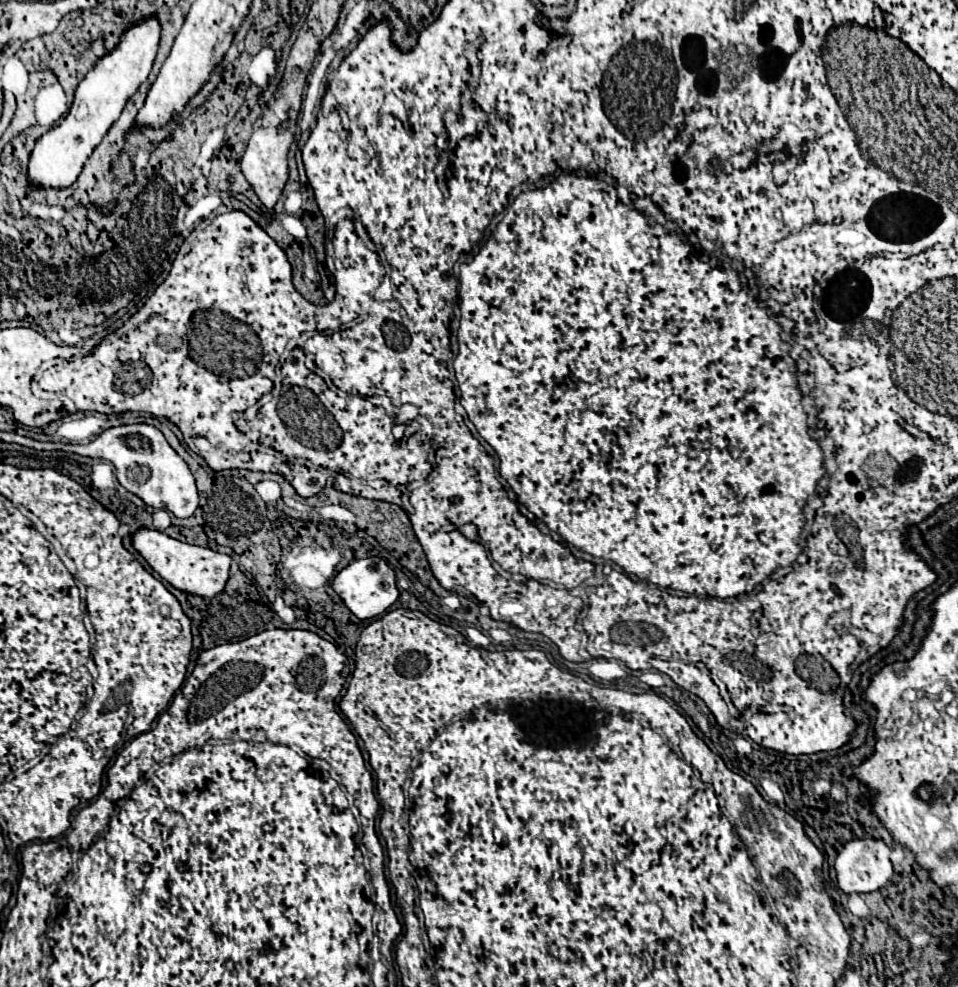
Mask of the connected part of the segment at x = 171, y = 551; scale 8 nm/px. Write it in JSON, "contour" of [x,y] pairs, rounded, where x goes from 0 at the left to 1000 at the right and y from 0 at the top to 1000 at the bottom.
{"contour":[[[144,534],[138,540],[138,552],[140,556],[152,566],[152,570],[169,585],[173,587],[180,595],[186,599],[207,603],[211,607],[221,607],[228,601],[234,599],[234,593],[238,589],[238,576],[240,576],[240,564],[232,562],[228,558],[221,558],[217,554],[205,554],[190,550],[186,546],[175,544],[169,538],[154,536],[154,534]]]}

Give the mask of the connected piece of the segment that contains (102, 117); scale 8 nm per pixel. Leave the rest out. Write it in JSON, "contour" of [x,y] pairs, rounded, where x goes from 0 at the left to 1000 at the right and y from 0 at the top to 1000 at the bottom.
{"contour":[[[157,17],[134,27],[123,48],[100,64],[98,72],[94,72],[94,76],[90,76],[90,80],[79,88],[75,108],[71,117],[65,121],[65,125],[50,131],[38,143],[29,165],[29,183],[33,189],[69,191],[81,181],[94,155],[113,135],[117,125],[125,119],[136,96],[140,96],[142,90],[154,80],[154,74],[163,60],[165,42],[167,23],[161,17]]]}

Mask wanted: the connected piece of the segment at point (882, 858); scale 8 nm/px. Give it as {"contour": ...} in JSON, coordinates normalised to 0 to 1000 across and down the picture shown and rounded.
{"contour":[[[891,850],[881,856],[881,860],[873,868],[873,889],[875,889],[875,899],[887,907],[887,905],[910,905],[916,903],[927,895],[931,889],[931,874],[927,870],[929,860],[921,850]]]}

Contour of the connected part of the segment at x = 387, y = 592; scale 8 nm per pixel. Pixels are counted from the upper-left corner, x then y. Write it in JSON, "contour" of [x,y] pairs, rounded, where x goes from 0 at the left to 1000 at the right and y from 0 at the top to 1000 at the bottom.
{"contour":[[[382,564],[382,566],[372,566],[363,574],[359,574],[347,591],[349,599],[355,603],[359,613],[374,625],[374,627],[388,627],[392,623],[399,623],[409,611],[415,607],[415,597],[413,597],[413,585],[411,579],[403,572],[401,566],[397,564]]]}

